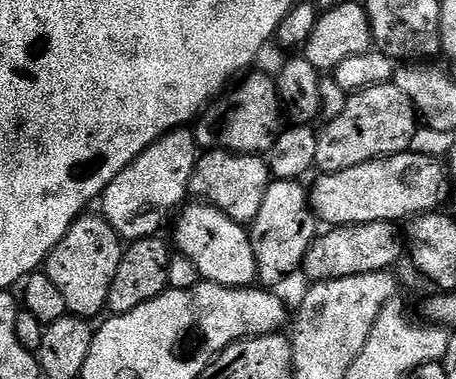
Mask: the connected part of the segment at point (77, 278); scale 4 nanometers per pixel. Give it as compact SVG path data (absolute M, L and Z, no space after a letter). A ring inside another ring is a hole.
M86 212L76 218L63 240L45 260L43 272L63 292L67 300L67 311L78 318L93 320L100 310L109 305L111 280L119 272L119 260L123 253L123 239L111 228L111 224L100 213ZM94 213L94 214L93 214Z

